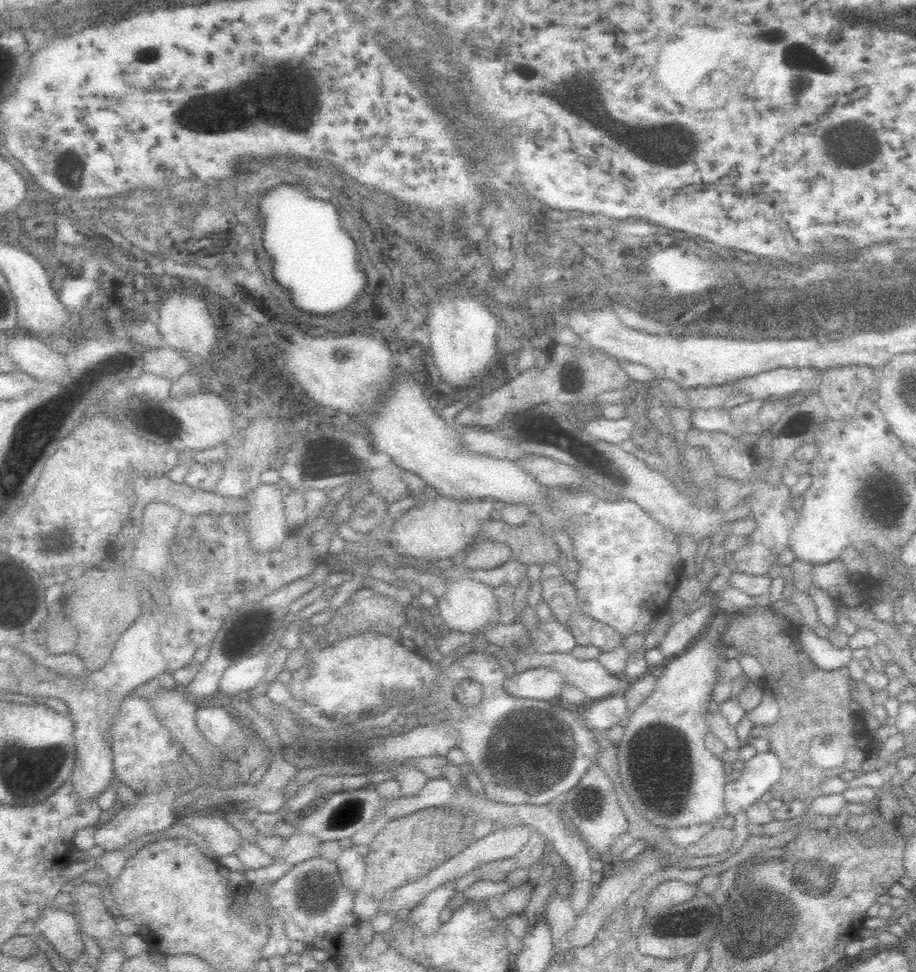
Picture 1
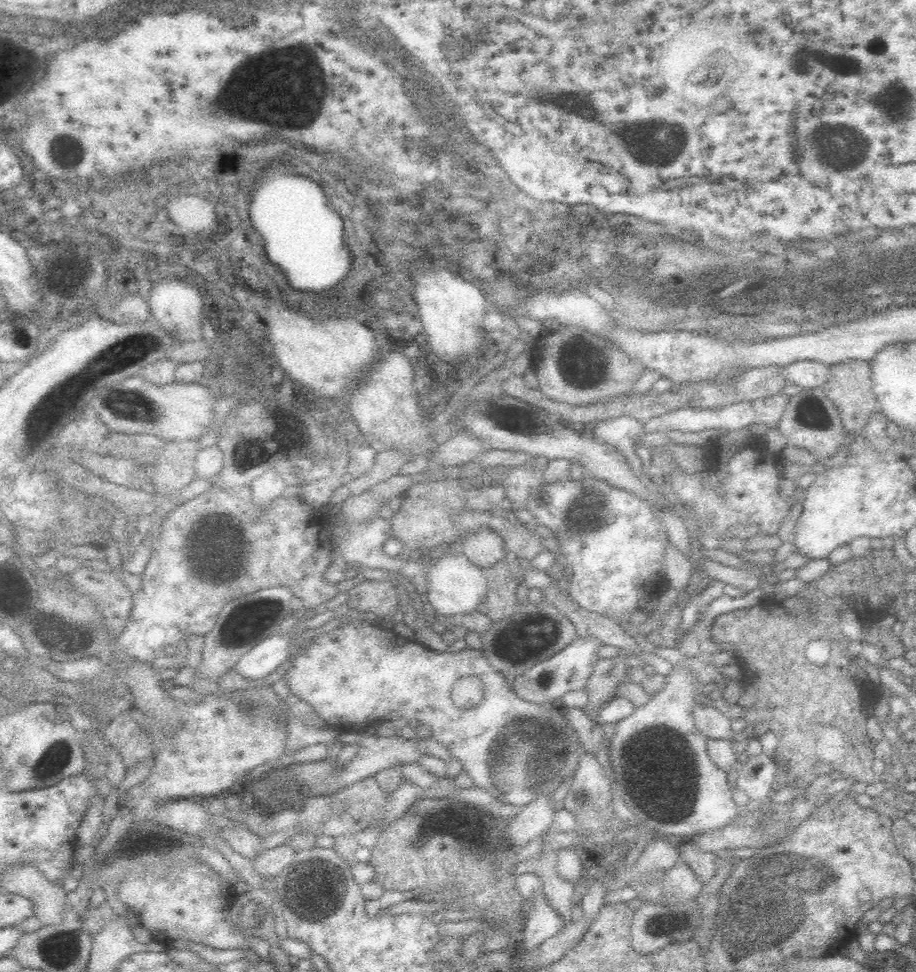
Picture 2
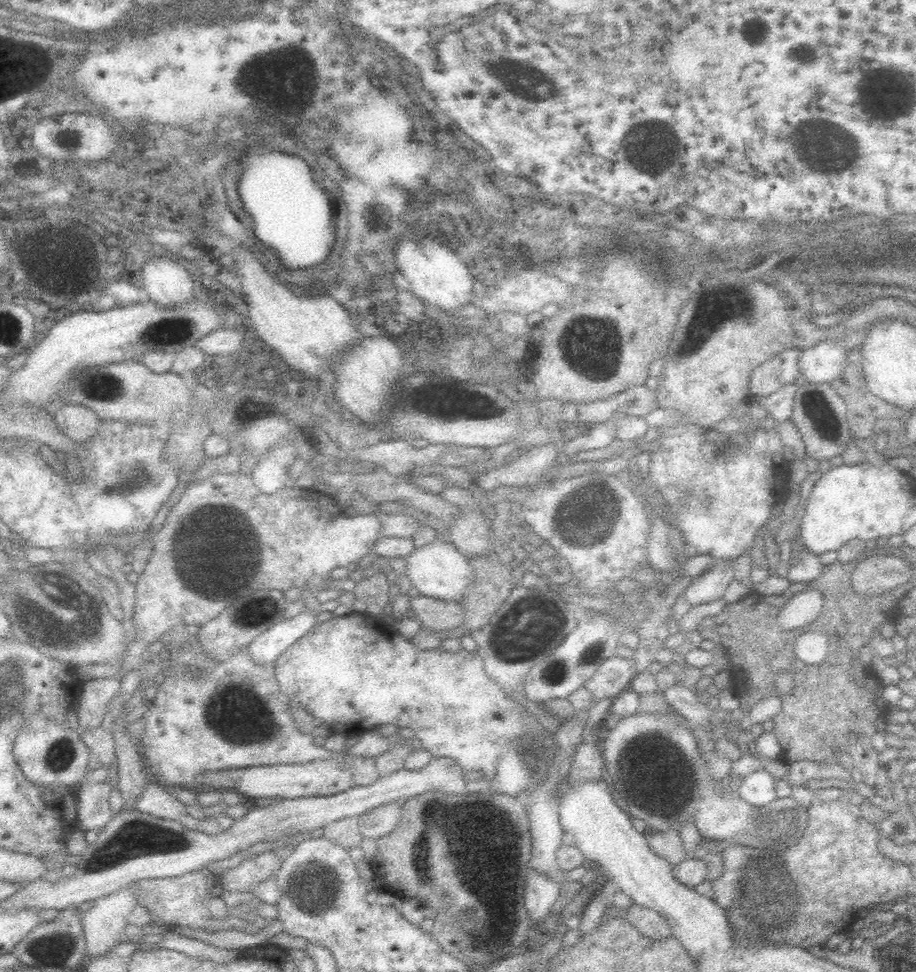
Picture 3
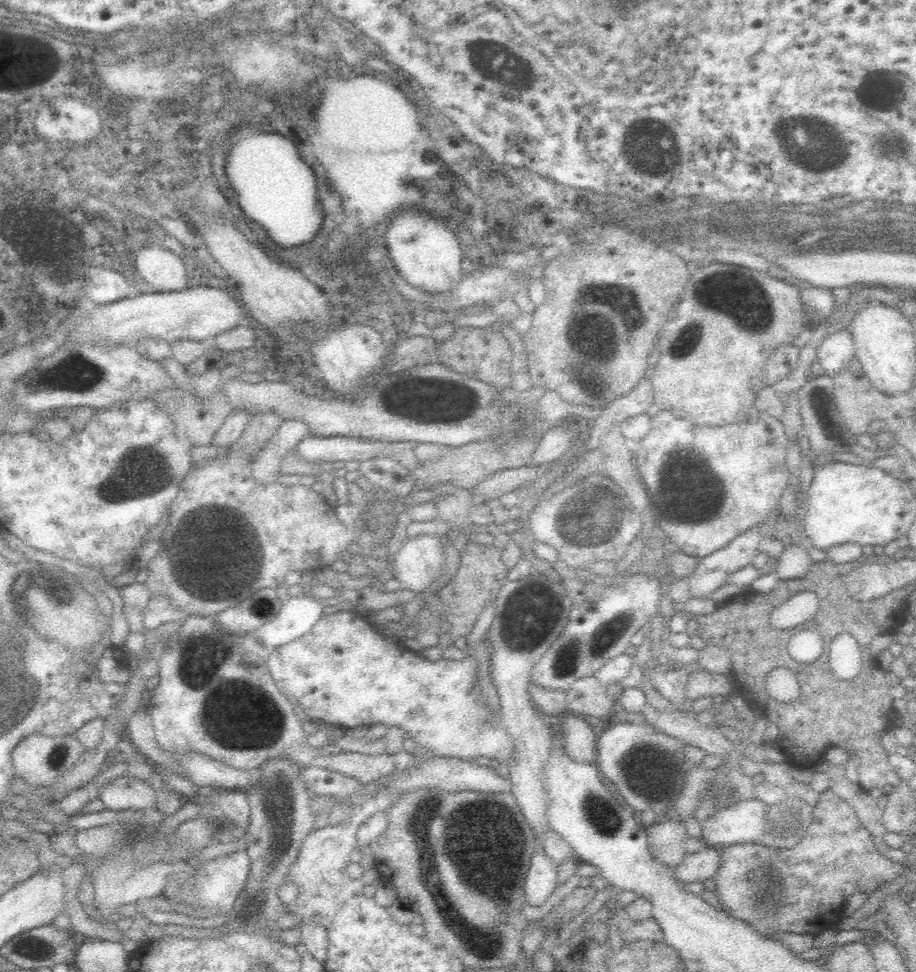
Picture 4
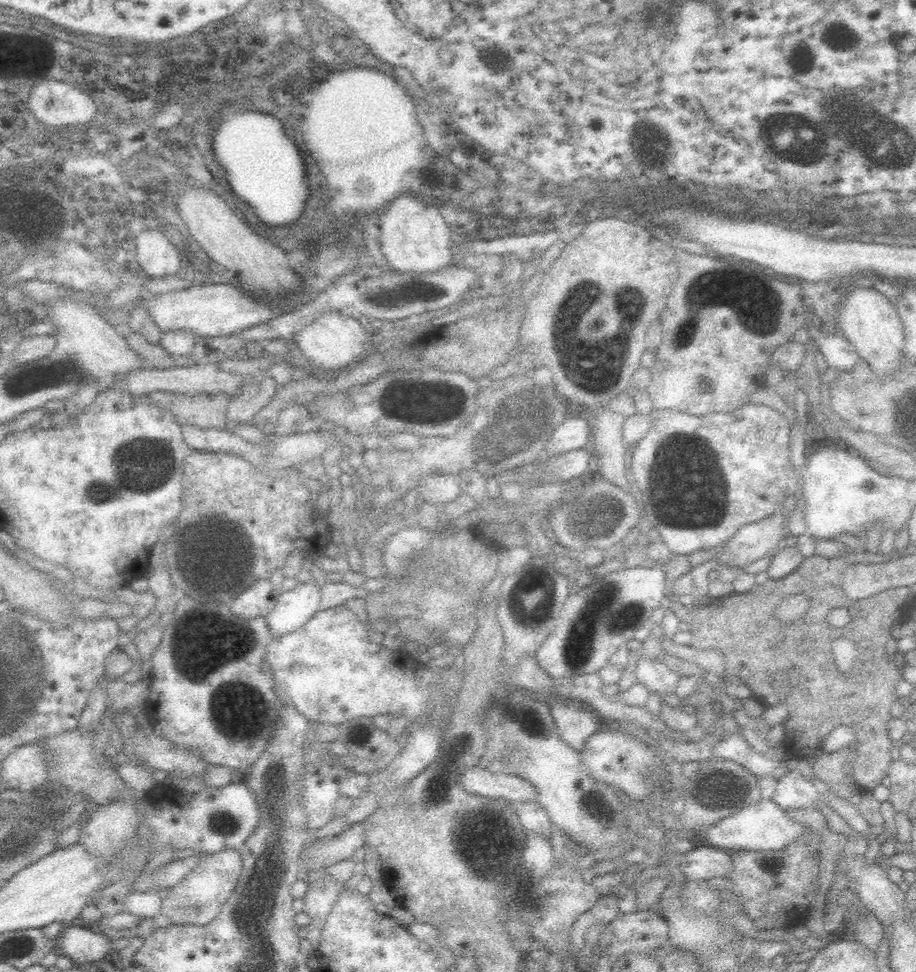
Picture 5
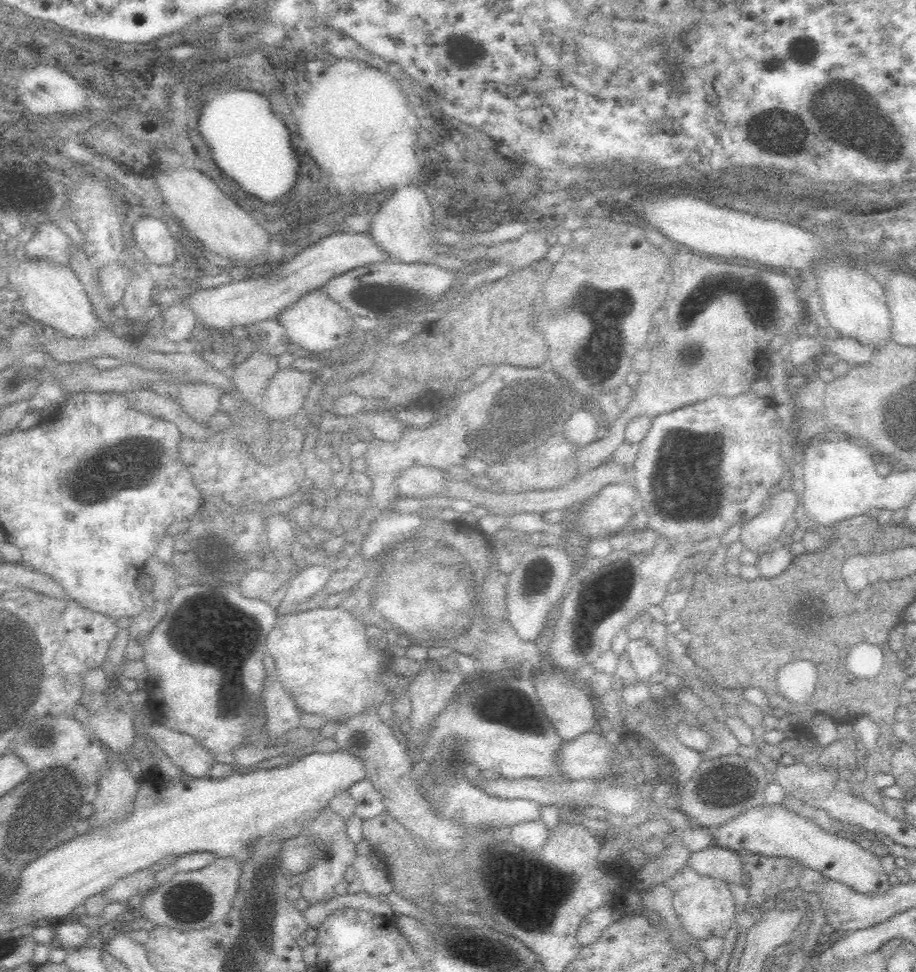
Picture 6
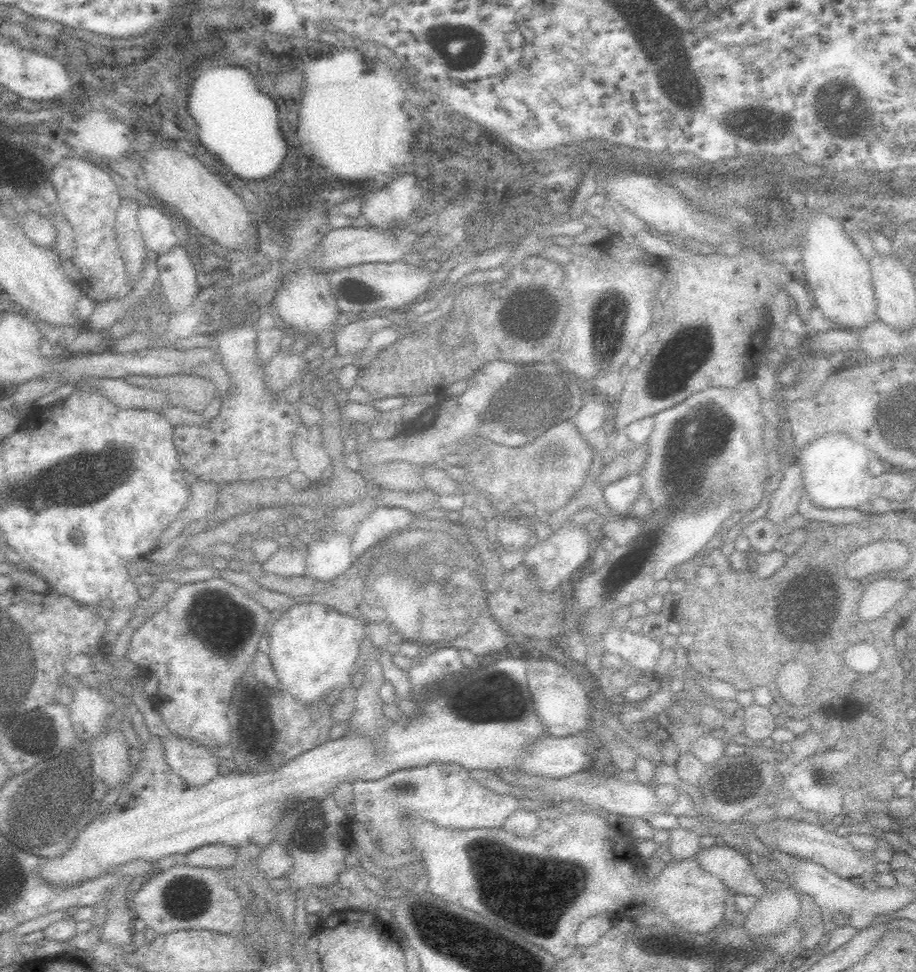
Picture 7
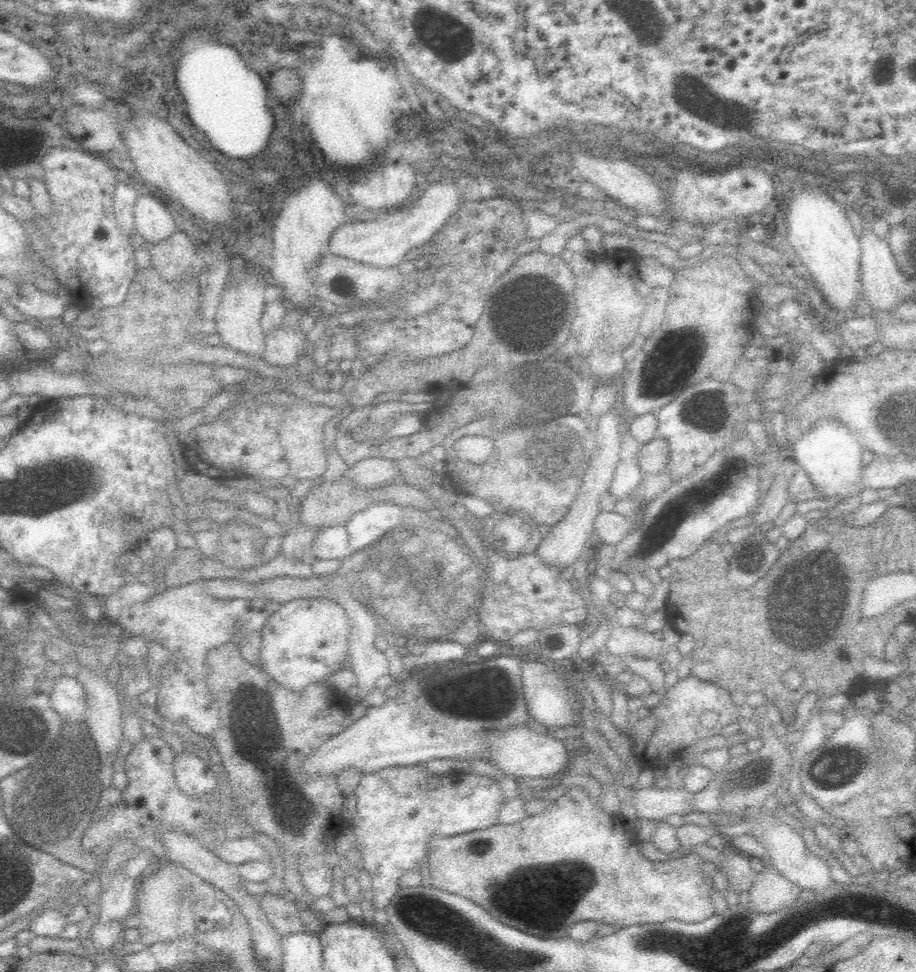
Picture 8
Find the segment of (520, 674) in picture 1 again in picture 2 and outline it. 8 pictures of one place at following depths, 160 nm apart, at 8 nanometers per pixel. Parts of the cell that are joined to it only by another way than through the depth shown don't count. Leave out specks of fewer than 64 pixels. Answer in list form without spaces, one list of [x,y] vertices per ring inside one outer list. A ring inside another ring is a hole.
[[[578,638],[561,652],[553,654],[546,660],[541,660],[538,664],[534,664],[530,670],[510,679],[512,686],[514,686],[513,689],[522,700],[528,702],[536,704],[550,701],[560,702],[566,692],[585,689],[593,666],[600,660],[597,652],[601,645],[602,642],[597,638]]]

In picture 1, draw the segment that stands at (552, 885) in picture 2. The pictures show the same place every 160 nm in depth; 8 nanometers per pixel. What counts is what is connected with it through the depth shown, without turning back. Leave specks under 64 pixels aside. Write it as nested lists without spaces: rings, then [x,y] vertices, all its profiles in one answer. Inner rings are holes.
[[[553,892],[541,917],[549,924],[555,954],[564,954],[570,949],[568,936],[570,936],[577,916],[578,914],[570,905],[570,900],[560,898],[556,896],[556,892]]]

